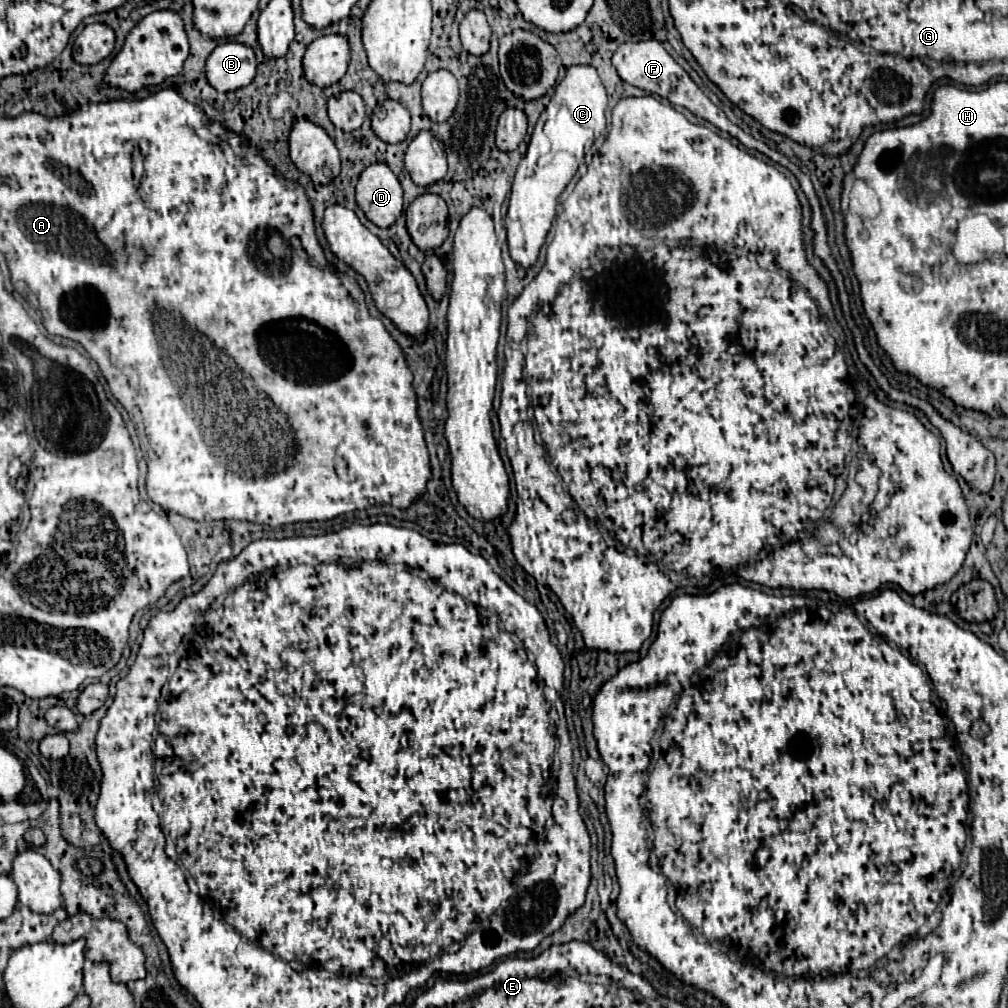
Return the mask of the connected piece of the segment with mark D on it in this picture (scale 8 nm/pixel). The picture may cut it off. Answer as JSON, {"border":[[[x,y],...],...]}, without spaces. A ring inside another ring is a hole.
{"border":[[[372,164],[360,174],[356,204],[378,228],[390,228],[402,214],[402,186],[386,164]]]}

